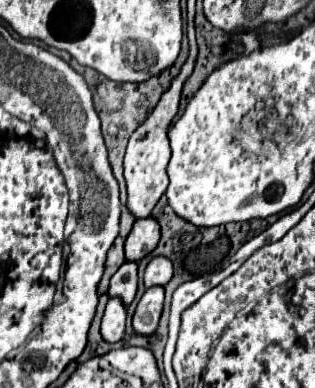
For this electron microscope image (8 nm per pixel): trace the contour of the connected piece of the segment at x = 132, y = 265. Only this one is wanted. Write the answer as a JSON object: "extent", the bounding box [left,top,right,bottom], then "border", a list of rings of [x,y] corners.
{"extent":[108,262,138,306],"border":[[[124,262],[110,280],[108,296],[120,296],[128,306],[136,296],[136,284],[138,284],[136,268],[138,268],[136,262]]]}

